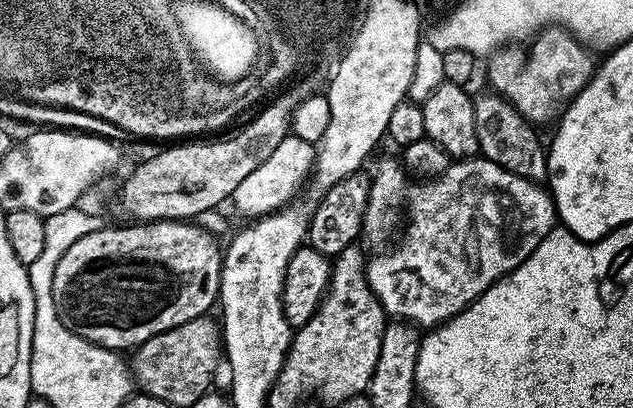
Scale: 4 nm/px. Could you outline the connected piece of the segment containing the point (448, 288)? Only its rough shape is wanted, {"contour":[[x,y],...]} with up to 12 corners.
{"contour":[[478,155],[411,187],[385,257],[381,157],[360,240],[390,318],[436,327],[555,228],[548,188]]}

